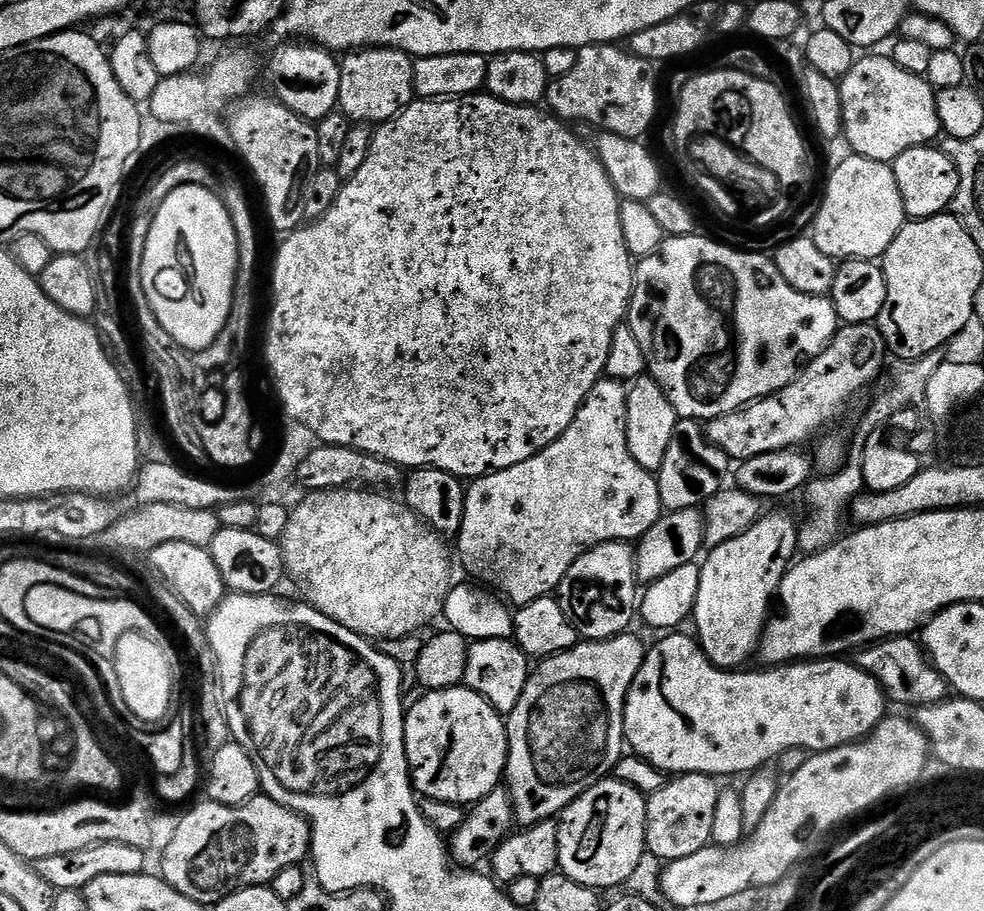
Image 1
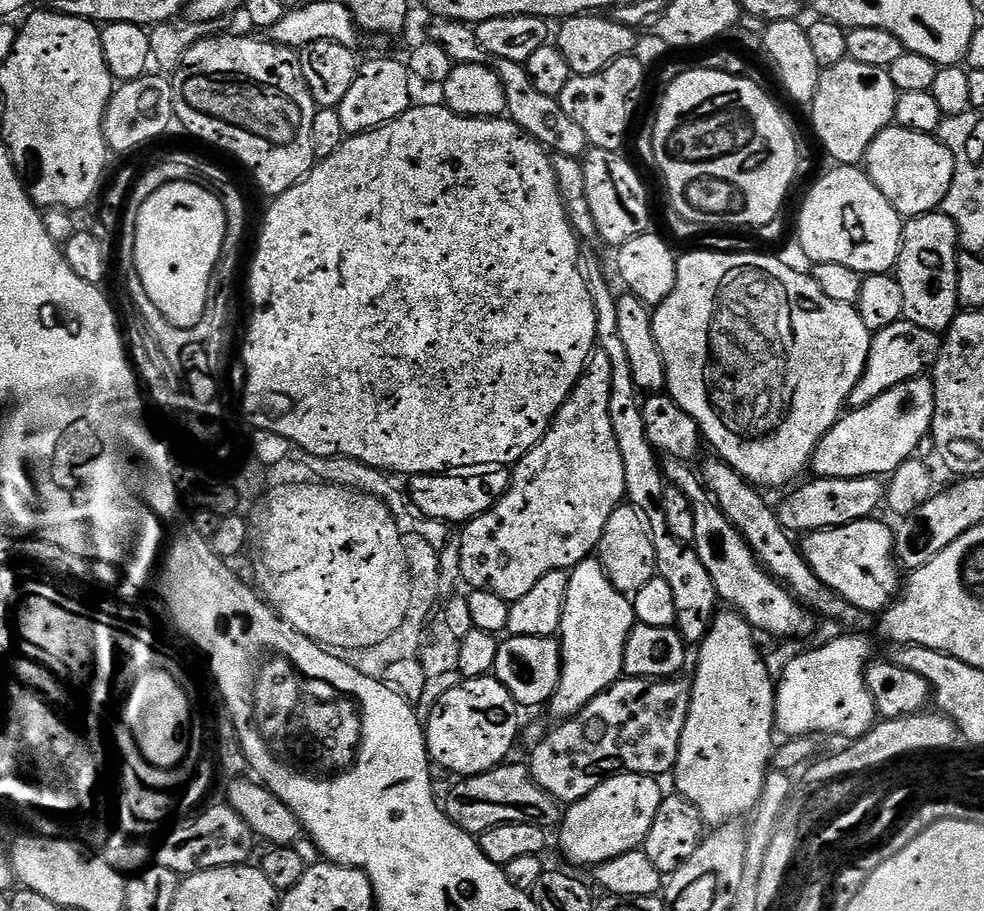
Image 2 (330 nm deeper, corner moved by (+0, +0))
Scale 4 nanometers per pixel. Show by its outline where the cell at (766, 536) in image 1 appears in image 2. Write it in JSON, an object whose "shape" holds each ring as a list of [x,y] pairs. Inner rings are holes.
{"shape":[[[724,610],[713,619],[712,627],[708,629],[707,636],[700,641],[698,651],[700,657],[695,657],[694,668],[696,664],[696,677],[691,677],[692,685],[692,701],[688,704],[688,717],[686,718],[686,726],[682,730],[682,742],[678,750],[678,758],[676,759],[676,767],[674,769],[674,777],[676,776],[675,791],[679,795],[685,796],[695,808],[700,811],[705,825],[719,826],[722,824],[731,824],[739,821],[739,816],[744,816],[753,811],[759,802],[762,794],[764,780],[770,771],[772,757],[774,755],[774,743],[772,744],[772,735],[777,735],[776,727],[776,684],[774,677],[767,672],[767,662],[762,655],[762,649],[756,645],[757,633],[754,631],[747,619],[735,610]]]}

